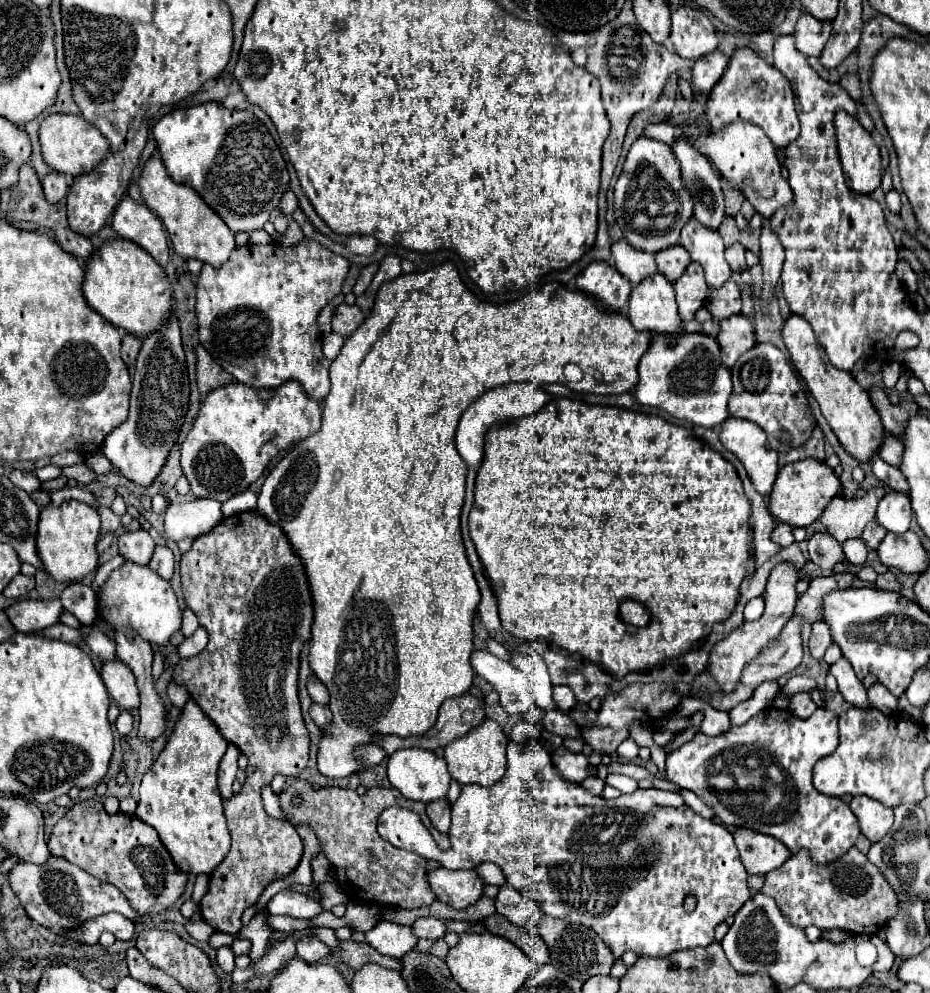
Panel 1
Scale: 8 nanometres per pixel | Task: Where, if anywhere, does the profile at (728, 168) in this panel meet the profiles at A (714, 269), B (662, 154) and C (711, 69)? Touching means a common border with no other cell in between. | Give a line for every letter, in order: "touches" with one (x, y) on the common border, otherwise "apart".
A: apart
B: touches (657, 140)
C: apart

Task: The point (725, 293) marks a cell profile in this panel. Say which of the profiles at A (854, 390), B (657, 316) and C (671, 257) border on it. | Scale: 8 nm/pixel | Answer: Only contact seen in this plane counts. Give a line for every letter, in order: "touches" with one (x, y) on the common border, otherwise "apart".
A: apart
B: apart
C: apart

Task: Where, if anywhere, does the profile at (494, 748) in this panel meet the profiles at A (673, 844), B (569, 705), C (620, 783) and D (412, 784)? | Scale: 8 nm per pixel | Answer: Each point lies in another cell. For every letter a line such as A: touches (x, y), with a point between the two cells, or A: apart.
A: touches (499, 779)
B: apart
C: apart
D: touches (447, 768)

